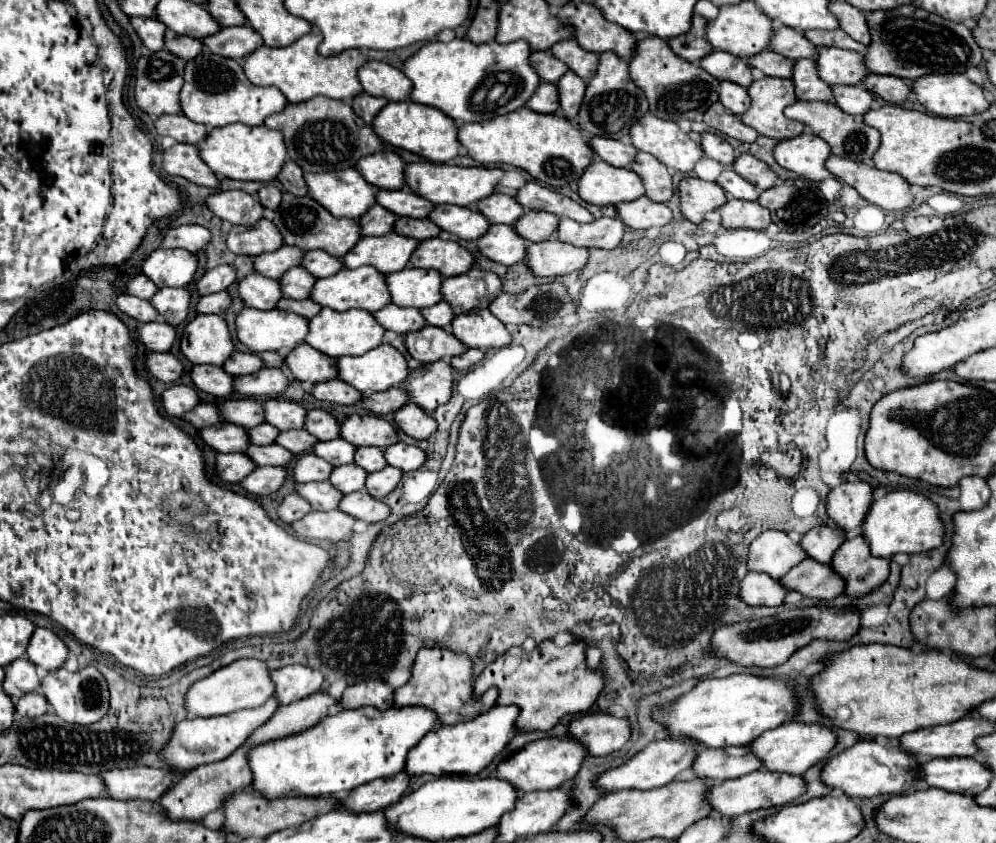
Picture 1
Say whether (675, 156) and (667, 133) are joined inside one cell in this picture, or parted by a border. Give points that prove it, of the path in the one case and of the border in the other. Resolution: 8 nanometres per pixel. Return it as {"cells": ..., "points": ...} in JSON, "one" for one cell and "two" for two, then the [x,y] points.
{"cells":"one","points":[[661,148]]}

